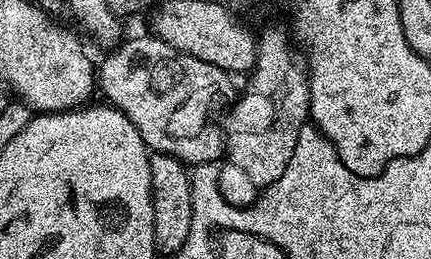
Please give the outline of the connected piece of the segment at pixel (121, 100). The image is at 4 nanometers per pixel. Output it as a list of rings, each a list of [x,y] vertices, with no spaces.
[[[155,36],[148,37],[132,37],[121,40],[115,49],[107,54],[108,58],[98,65],[98,89],[102,94],[103,100],[111,105],[113,109],[120,109],[126,115],[126,119],[130,119],[130,123],[134,123],[134,127],[138,131],[138,135],[142,135],[144,144],[148,146],[152,153],[165,153],[171,157],[176,157],[179,161],[183,161],[189,167],[200,165],[203,161],[212,161],[218,157],[218,133],[216,141],[216,133],[208,126],[208,112],[212,109],[212,100],[216,97],[216,92],[220,89],[220,77],[222,78],[222,70],[214,67],[210,63],[202,63],[202,59],[194,59],[194,55],[186,55],[179,53],[174,47],[170,47],[165,41],[157,41]]]

